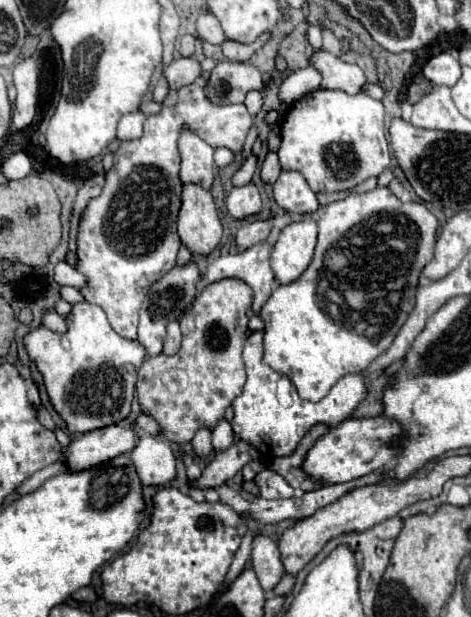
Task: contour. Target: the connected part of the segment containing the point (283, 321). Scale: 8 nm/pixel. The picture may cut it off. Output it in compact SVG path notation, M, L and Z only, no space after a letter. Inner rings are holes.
M378 186L372 192L364 192L364 194L348 194L344 200L332 202L328 206L320 206L318 208L318 244L316 244L316 252L314 252L314 260L312 264L306 268L306 272L292 284L282 286L278 284L272 292L272 296L268 298L268 302L262 308L260 318L264 320L264 362L274 368L280 374L290 376L292 384L296 386L300 398L310 400L310 402L318 402L322 400L322 396L326 396L326 392L344 376L350 372L360 372L366 370L396 338L400 326L406 322L408 314L414 308L416 302L416 290L418 290L418 278L420 278L420 270L416 270L416 252L420 252L414 244L418 242L426 242L426 262L432 258L434 252L434 242L436 242L436 228L438 228L438 220L434 214L430 214L424 204L418 202L408 202L402 204L392 192L390 188L382 188Z

